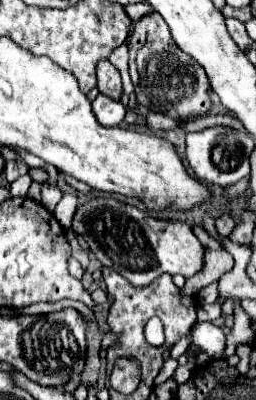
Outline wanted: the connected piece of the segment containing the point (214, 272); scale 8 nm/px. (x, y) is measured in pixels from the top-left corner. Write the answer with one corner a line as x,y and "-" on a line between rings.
193,227
193,233
199,237
201,245
205,247
205,257
203,257
203,267
199,273
187,279
183,285
183,295
197,295
203,287
219,281
219,277
227,271
233,269
233,257
223,249
223,245
209,237
203,227

